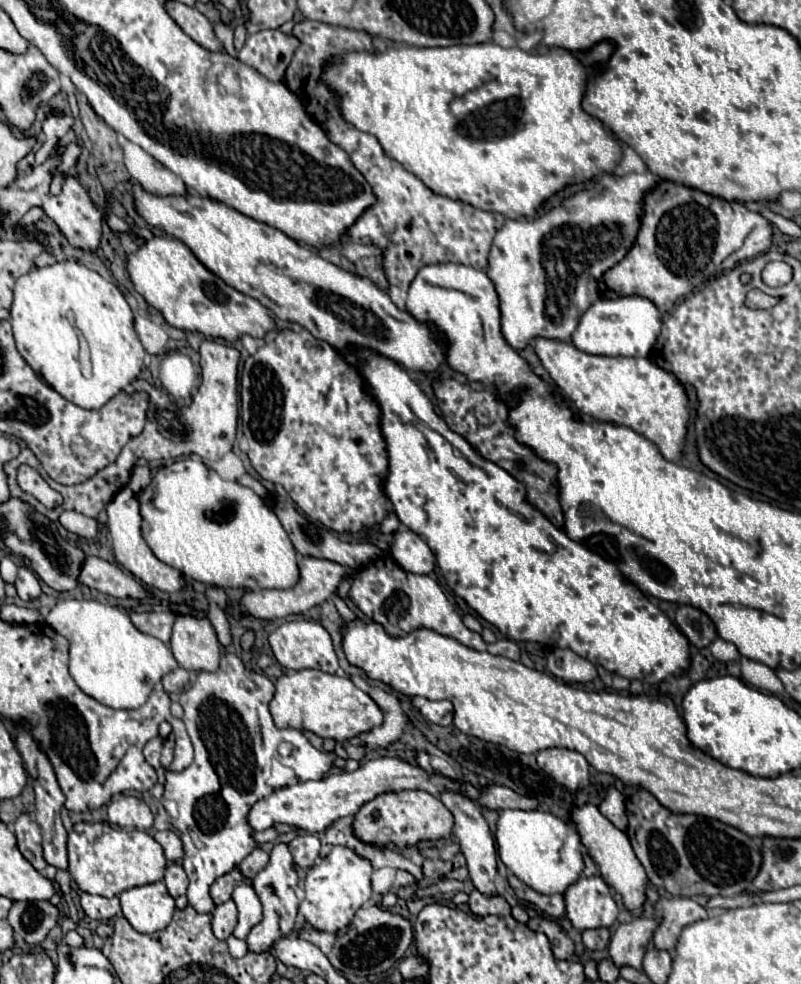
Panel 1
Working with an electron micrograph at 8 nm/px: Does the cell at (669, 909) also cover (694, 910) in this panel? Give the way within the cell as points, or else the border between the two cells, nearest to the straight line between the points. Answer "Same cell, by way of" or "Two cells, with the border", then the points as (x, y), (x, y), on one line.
Same cell, by way of (694, 907)

